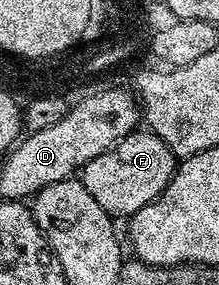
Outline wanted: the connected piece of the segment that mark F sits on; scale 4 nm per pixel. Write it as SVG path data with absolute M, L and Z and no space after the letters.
M135 132L121 138L108 152L88 160L88 164L80 171L80 177L84 188L92 192L96 204L100 204L104 212L108 212L115 219L126 220L131 214L140 212L140 208L144 208L158 198L160 192L164 192L164 188L172 180L175 165L174 153L168 148L168 144L164 144L164 140L160 140L155 134L149 132Z

